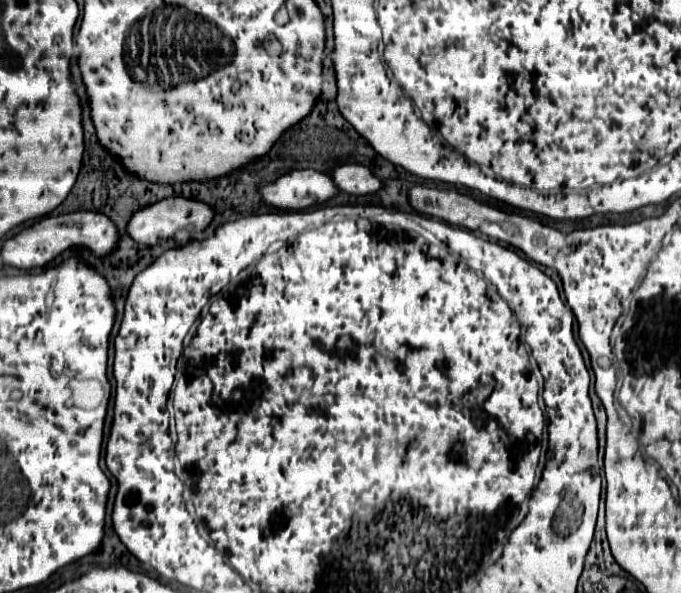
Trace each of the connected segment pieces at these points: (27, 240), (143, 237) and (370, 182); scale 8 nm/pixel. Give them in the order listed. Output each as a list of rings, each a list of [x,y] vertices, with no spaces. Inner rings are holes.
[[[72,211],[58,217],[44,217],[38,223],[34,223],[28,229],[22,229],[16,237],[6,239],[2,243],[2,259],[18,269],[36,269],[46,267],[52,263],[58,255],[70,249],[86,249],[94,257],[106,257],[118,249],[120,233],[112,219],[108,219],[104,213],[98,211]]]
[[[168,197],[168,199],[162,199],[154,205],[148,205],[140,211],[136,211],[132,221],[128,223],[128,233],[136,243],[144,243],[144,245],[158,245],[158,243],[166,243],[170,239],[184,245],[192,239],[202,239],[204,231],[208,229],[208,225],[214,219],[214,215],[216,215],[216,209],[202,201],[184,199],[184,197]]]
[[[340,165],[332,171],[340,191],[350,195],[368,195],[382,189],[382,181],[364,165]]]

